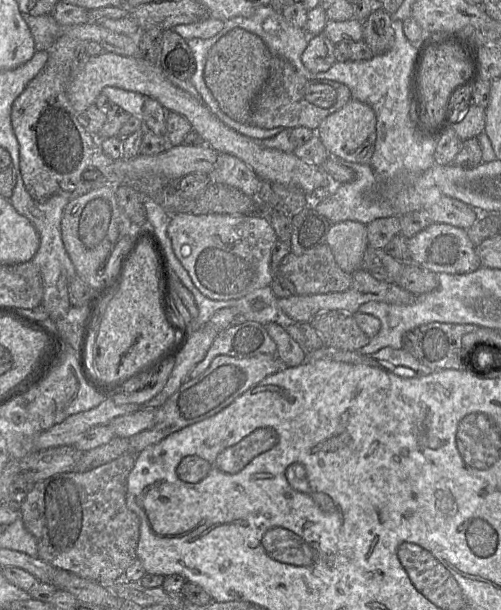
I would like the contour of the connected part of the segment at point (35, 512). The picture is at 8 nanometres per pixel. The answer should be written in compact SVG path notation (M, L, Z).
M126 452L118 458L86 472L60 473L33 484L21 500L21 518L38 544L38 557L57 569L70 571L102 585L123 580L125 570L137 558L140 519L126 504L127 479L136 454Z

